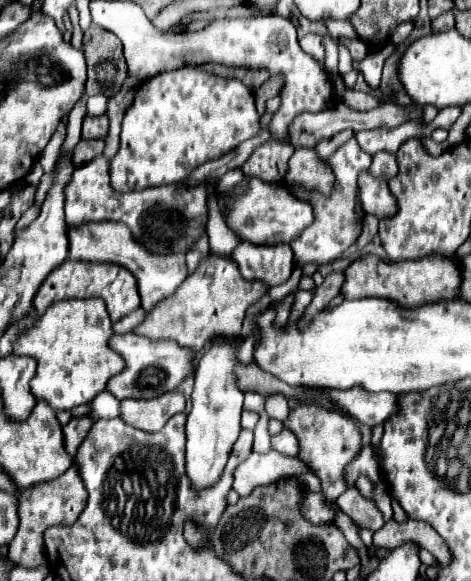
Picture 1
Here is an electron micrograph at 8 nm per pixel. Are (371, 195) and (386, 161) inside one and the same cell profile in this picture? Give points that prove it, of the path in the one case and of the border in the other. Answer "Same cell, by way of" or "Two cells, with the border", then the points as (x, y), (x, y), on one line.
Two cells, with the border (367, 171), (374, 178), (388, 181)

